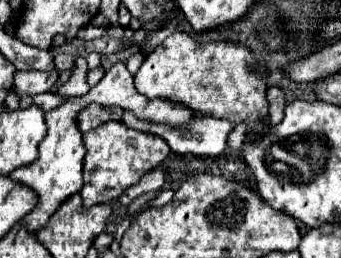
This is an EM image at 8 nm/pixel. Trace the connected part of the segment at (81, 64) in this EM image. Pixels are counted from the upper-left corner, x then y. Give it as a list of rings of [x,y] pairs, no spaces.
[[[76,55],[75,56],[76,69],[73,72],[71,79],[67,83],[63,83],[55,95],[59,97],[73,97],[73,95],[85,95],[89,91],[89,85],[85,81],[85,73],[87,73],[87,61],[85,58]]]

